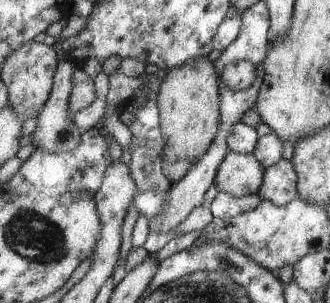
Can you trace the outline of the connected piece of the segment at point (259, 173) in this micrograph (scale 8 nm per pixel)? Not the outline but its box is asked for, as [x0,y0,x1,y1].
[216,152,265,198]

